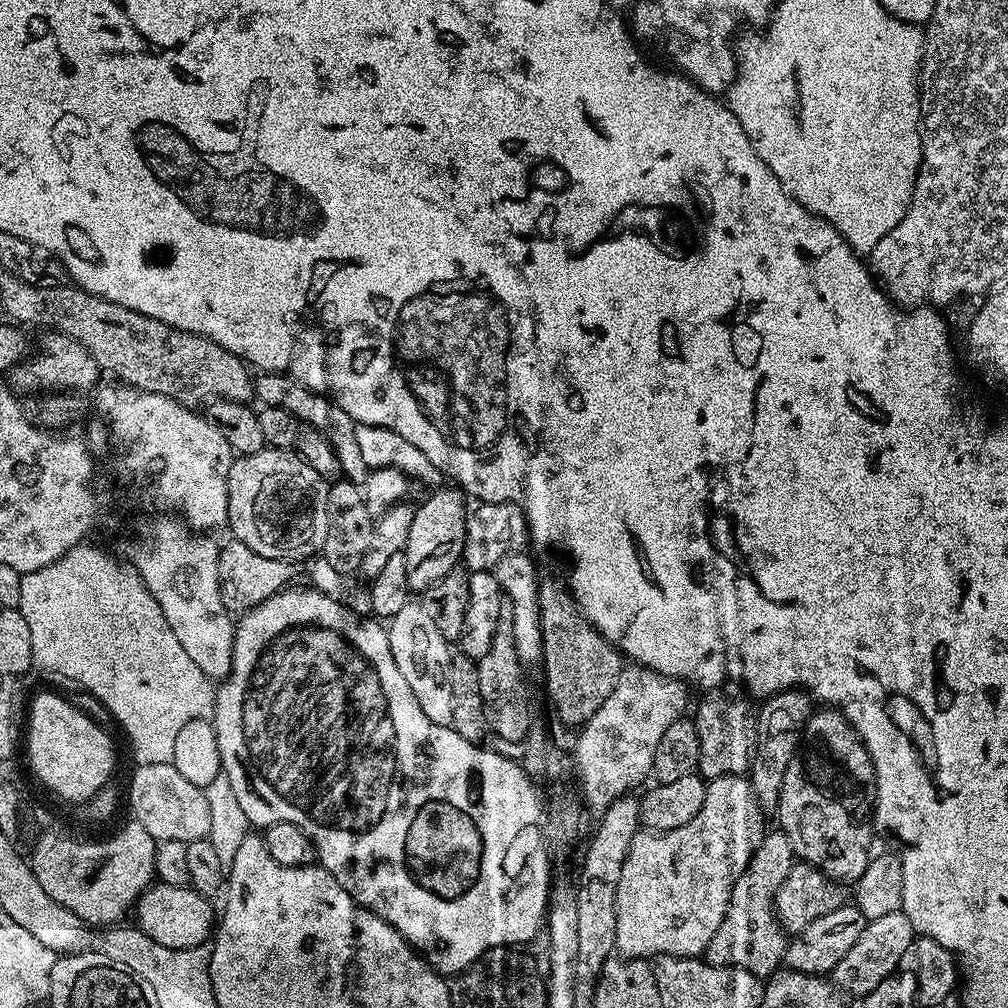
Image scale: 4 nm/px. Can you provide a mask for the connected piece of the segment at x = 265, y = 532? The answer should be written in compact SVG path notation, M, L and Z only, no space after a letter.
M265 446L258 454L250 454L249 456L237 455L233 459L230 466L230 474L228 475L228 523L227 527L232 528L231 535L235 539L241 540L246 546L250 546L250 550L254 550L254 554L262 554L262 558L278 558L279 560L290 560L293 562L301 562L300 560L308 560L312 555L323 553L324 543L326 542L326 530L328 529L328 490L329 481L323 480L322 477L314 470L310 470L310 466L301 456L297 456L295 451L287 448L270 448Z

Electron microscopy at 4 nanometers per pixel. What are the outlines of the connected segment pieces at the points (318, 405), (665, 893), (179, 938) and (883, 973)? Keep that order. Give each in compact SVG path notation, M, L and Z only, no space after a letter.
M266 372L255 377L254 396L257 401L261 400L259 403L263 407L290 410L290 414L294 414L294 418L298 418L301 424L317 428L328 439L330 446L334 446L343 479L359 485L363 485L368 479L370 469L358 446L357 423L350 418L350 414L346 414L346 410L342 410L342 406L335 404L325 393L310 390L302 382L283 372Z
M747 775L719 776L707 781L707 785L702 810L698 810L698 814L694 814L686 826L665 832L641 830L634 834L626 862L622 862L622 875L618 878L616 895L616 952L621 957L630 960L648 960L661 956L700 958L707 953L710 938L718 934L730 906L734 882L738 882L754 850L758 850L766 825L765 813L760 801L752 793L752 781Z
M161 882L153 883L140 896L134 909L135 927L156 943L186 950L207 945L218 923L218 912L212 909L213 901L191 886L172 887Z
M899 911L869 920L858 937L858 942L850 946L846 958L842 958L842 962L838 962L838 966L830 973L831 983L849 997L852 995L863 998L870 994L870 990L874 990L874 986L878 986L878 982L893 975L901 967L900 959L909 955L913 944L914 933L910 926L910 918L906 918L904 912Z

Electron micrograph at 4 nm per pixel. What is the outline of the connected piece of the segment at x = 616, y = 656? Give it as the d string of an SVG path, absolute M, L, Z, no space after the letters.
M541 579L538 586L538 610L542 622L542 669L548 700L556 716L564 724L583 726L598 711L598 706L610 698L614 682L625 668L621 649L604 637L584 616L584 611L572 596L572 589L563 579Z

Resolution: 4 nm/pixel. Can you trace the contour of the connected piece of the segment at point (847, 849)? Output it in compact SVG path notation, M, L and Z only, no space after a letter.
M824 706L813 711L804 724L800 747L796 749L794 758L790 758L790 766L786 766L778 805L778 828L786 834L793 857L797 861L813 864L822 874L845 886L859 880L870 859L868 847L872 844L872 832L874 833L875 802L874 766L860 735L852 729L850 721L835 708Z

